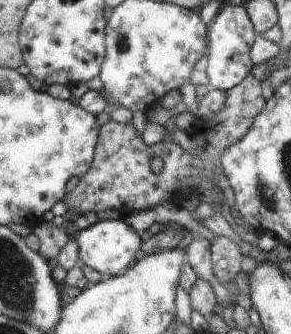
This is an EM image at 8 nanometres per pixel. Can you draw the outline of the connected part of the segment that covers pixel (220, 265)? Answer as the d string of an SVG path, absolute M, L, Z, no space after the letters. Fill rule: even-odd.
M215 235L210 242L212 270L221 284L234 282L241 271L243 254L240 246L226 236Z

